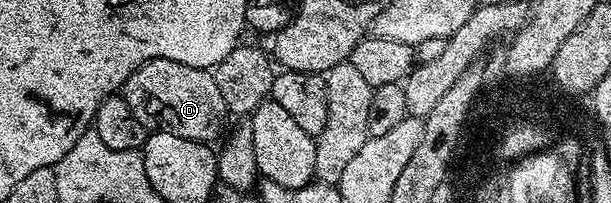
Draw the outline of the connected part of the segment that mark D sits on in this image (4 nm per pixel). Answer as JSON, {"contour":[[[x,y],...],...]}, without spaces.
{"contour":[[[157,58],[143,62],[132,76],[128,76],[120,94],[126,99],[128,108],[132,108],[132,116],[150,132],[167,130],[188,140],[210,144],[218,133],[223,133],[222,125],[228,119],[224,96],[220,96],[220,88],[216,88],[213,73],[188,64],[176,64],[176,60]]]}

